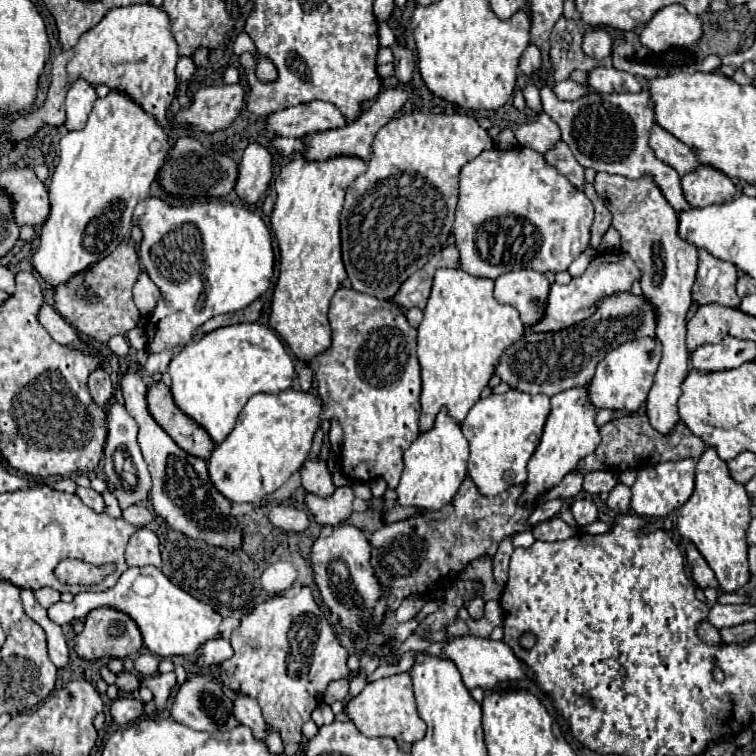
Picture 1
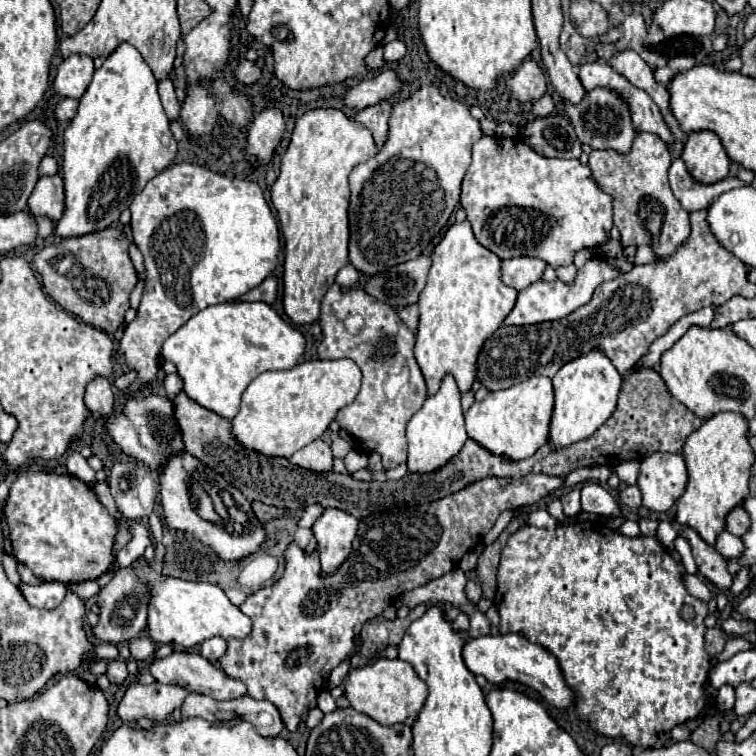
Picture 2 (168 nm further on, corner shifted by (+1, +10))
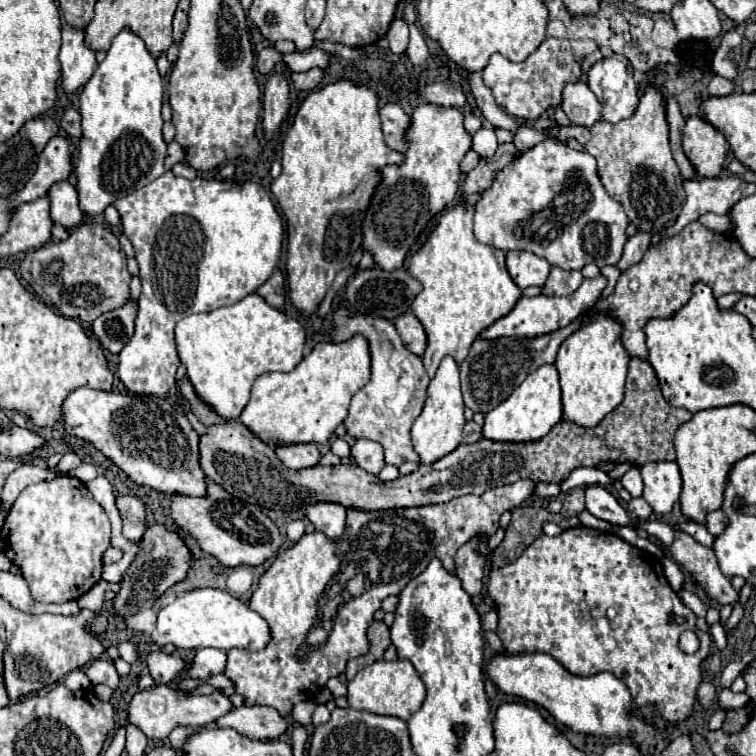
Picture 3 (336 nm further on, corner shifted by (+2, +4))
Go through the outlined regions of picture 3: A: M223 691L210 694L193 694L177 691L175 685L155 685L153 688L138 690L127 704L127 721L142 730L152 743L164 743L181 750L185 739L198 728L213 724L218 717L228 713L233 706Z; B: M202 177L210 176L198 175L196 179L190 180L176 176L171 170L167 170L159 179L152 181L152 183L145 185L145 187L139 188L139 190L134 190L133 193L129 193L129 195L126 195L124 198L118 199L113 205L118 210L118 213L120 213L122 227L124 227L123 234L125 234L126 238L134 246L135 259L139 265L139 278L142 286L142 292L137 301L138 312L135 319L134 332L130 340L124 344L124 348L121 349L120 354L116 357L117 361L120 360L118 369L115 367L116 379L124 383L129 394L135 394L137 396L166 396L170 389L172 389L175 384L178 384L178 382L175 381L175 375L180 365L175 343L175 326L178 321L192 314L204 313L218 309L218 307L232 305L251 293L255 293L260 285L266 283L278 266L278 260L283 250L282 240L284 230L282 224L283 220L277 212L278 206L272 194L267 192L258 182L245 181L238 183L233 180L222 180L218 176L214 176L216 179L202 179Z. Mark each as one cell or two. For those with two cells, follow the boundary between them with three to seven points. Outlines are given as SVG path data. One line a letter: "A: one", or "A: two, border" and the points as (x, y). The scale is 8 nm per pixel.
A: two, border (194, 730), (191, 727), (177, 726), (168, 735), (167, 741)
B: one

